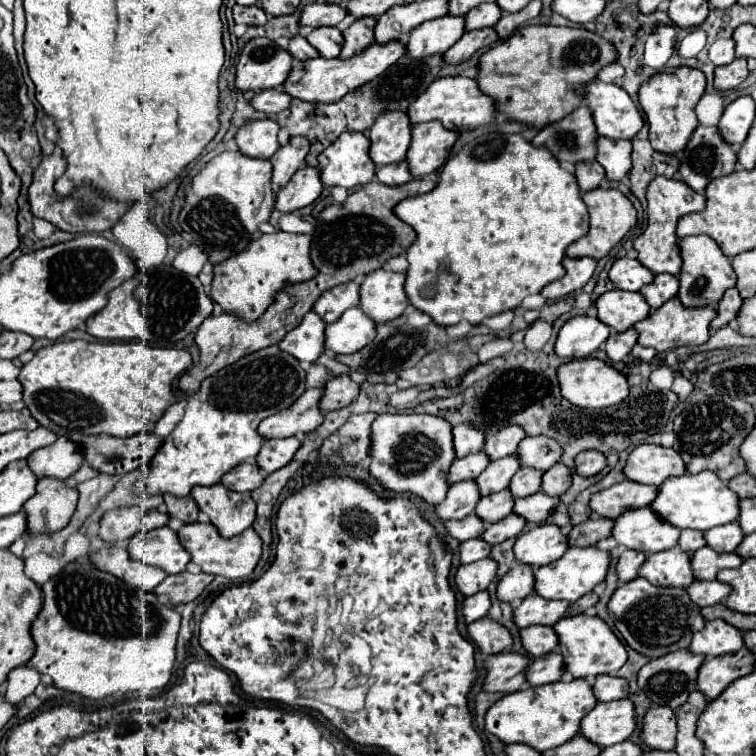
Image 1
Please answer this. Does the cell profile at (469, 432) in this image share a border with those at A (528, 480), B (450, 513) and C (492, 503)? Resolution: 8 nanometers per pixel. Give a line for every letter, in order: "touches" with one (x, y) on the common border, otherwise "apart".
A: apart
B: apart
C: apart

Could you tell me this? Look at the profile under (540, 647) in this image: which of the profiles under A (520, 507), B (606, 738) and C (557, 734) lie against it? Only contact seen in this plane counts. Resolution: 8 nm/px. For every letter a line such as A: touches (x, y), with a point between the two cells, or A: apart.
A: apart
B: apart
C: apart

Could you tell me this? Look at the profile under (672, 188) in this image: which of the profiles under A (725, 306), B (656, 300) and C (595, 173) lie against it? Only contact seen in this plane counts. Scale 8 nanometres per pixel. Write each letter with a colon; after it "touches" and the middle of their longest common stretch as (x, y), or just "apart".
A: apart
B: touches (666, 272)
C: apart

